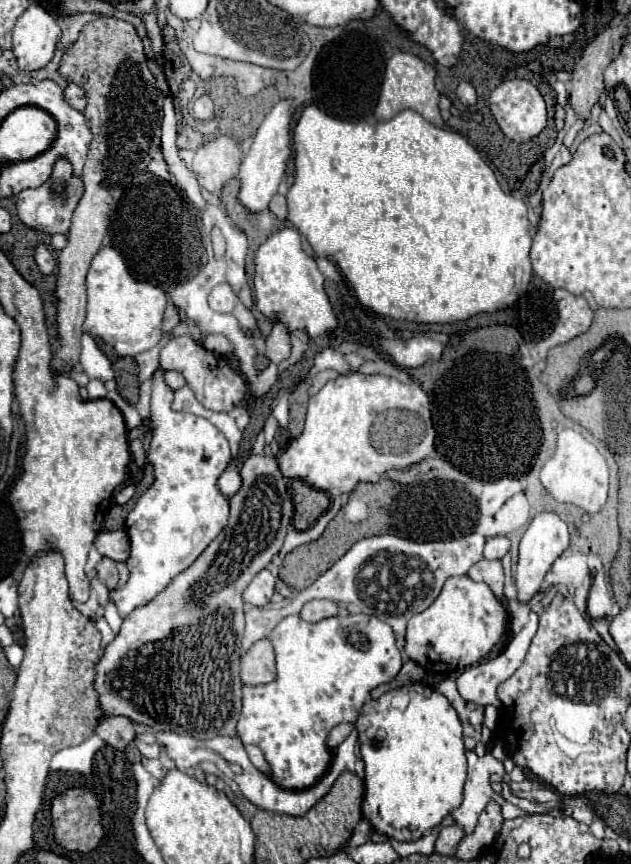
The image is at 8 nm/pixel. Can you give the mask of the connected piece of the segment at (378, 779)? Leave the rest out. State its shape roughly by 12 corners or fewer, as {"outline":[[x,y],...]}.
{"outline":[[422,683],[366,701],[362,817],[416,841],[460,807],[456,709]]}

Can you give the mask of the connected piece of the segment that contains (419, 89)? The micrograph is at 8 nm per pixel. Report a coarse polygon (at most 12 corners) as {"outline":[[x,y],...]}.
{"outline":[[394,53],[374,117],[418,111],[444,127],[434,67]]}

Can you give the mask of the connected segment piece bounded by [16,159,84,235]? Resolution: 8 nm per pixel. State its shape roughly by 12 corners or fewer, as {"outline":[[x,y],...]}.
{"outline":[[62,159],[38,189],[16,195],[30,229],[66,235],[82,181]]}

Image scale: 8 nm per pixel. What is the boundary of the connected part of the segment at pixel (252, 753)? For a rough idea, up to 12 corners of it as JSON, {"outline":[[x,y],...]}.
{"outline":[[248,745],[246,753],[256,769],[270,775],[266,763],[258,747]]}

